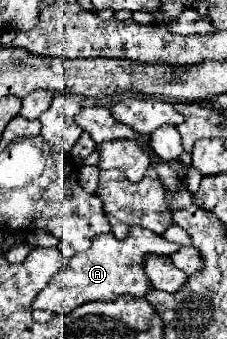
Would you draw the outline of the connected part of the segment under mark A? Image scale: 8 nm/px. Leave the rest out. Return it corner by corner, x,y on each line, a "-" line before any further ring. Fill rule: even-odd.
132,228
126,240
116,240
114,234
96,236
96,240
86,252
72,256
68,260
68,266
48,282
48,286
34,298
32,308
50,310
54,314
70,314
80,304
92,300
116,300
122,294
132,294
136,298
144,296
152,288
144,272
144,258
148,254
170,256
178,248
178,244
168,242
162,236
152,234
144,228

